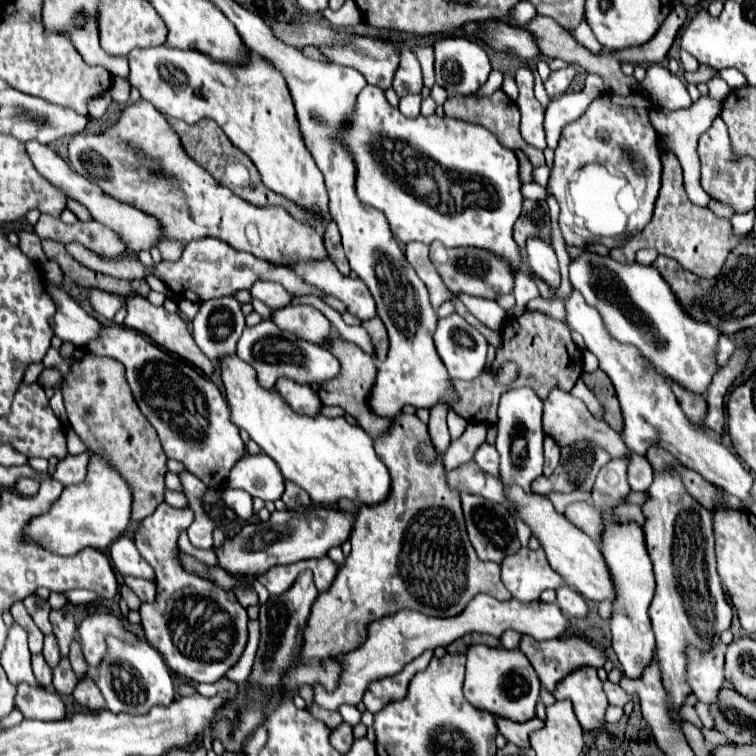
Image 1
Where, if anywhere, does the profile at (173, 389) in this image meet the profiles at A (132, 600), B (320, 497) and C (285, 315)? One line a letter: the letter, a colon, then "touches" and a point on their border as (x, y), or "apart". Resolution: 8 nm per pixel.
A: apart
B: touches (229, 413)
C: apart

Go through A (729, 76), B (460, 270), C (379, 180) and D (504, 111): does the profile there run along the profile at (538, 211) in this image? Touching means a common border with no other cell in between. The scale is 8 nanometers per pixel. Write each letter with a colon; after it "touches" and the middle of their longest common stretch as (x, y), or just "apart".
A: apart
B: apart
C: touches (514, 225)
D: apart

